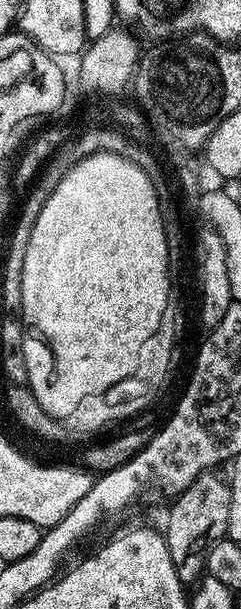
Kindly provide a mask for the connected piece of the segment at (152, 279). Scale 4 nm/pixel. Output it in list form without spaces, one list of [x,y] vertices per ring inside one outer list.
[[[92,152],[84,159],[77,161],[66,173],[63,174],[54,192],[46,200],[42,212],[38,212],[38,220],[30,232],[30,242],[26,247],[26,258],[22,265],[21,302],[18,310],[24,313],[22,322],[36,338],[41,338],[48,346],[25,345],[24,356],[28,381],[26,385],[32,390],[38,403],[50,416],[56,414],[68,414],[84,394],[96,394],[96,390],[104,390],[108,383],[116,381],[116,378],[124,377],[132,370],[133,362],[136,362],[137,350],[140,343],[144,342],[148,334],[152,333],[157,319],[164,308],[165,290],[172,286],[168,267],[168,245],[166,244],[166,232],[162,224],[162,212],[160,201],[156,195],[154,184],[138,164],[126,160],[117,154]]]

